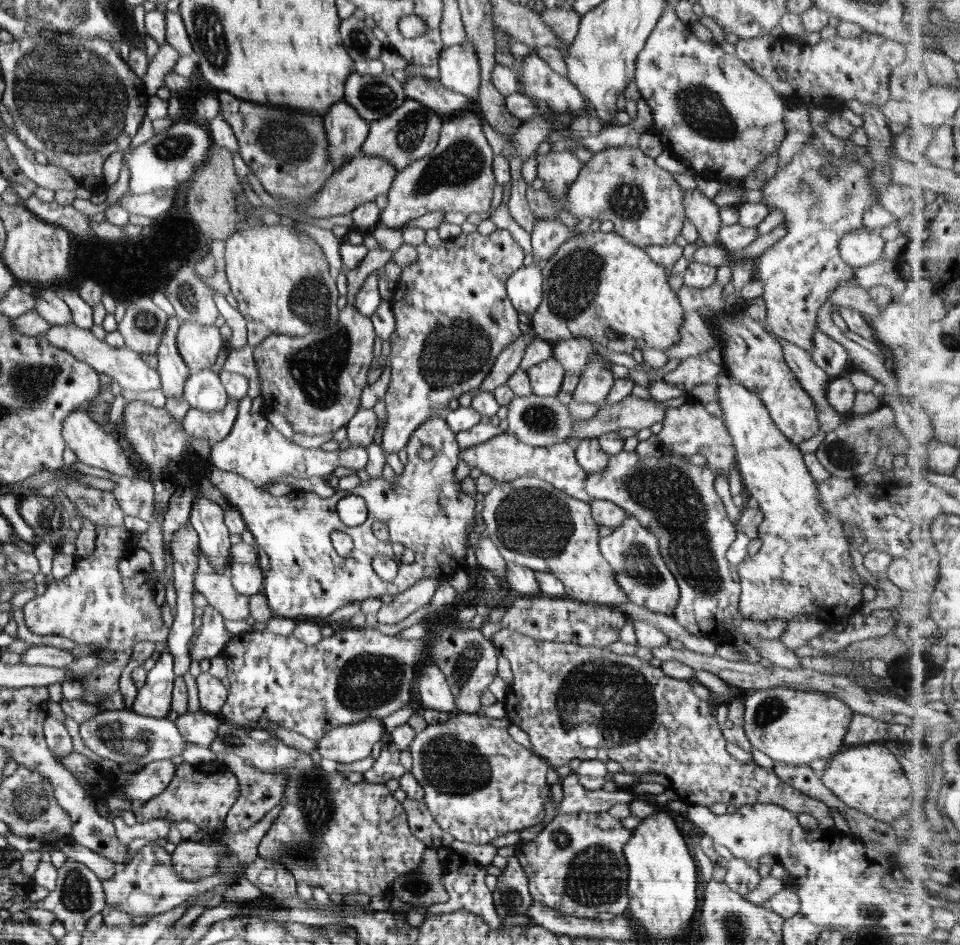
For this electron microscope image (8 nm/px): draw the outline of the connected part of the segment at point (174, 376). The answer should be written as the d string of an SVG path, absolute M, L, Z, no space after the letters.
M173 316L168 319L167 323L167 329L156 352L158 356L157 371L160 375L161 389L165 396L182 399L186 379L192 371L180 356L177 347L177 332L181 325L180 319Z

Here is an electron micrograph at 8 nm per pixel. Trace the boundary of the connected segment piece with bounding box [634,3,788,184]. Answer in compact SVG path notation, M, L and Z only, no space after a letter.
M670 3L664 7L662 16L638 55L634 84L641 98L650 106L652 128L662 145L680 156L696 175L706 180L718 183L732 180L742 184L768 154L778 152L777 147L780 148L788 135L783 119L784 98L736 54L726 53L720 44L700 41L694 35L692 25L683 24Z

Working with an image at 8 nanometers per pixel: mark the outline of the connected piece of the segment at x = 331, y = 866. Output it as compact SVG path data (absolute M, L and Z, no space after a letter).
M221 721L215 741L209 748L219 758L222 754L232 752L242 761L250 760L252 767L256 769L270 773L285 771L288 775L283 798L268 817L267 830L258 844L257 853L262 858L281 862L294 875L297 883L305 882L313 888L322 888L328 894L358 892L370 897L389 891L391 884L399 876L414 872L421 865L427 846L412 834L403 803L394 797L386 784L374 784L366 780L352 783L346 778L347 774L338 770L325 772L312 762L310 754L298 752L274 736L269 741L254 740L249 735L249 730Z

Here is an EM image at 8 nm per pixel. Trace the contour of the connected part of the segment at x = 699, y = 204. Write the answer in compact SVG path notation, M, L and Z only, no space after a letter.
M696 188L684 190L683 194L684 213L686 213L686 219L697 228L699 243L723 247L717 237L722 227L718 206Z

